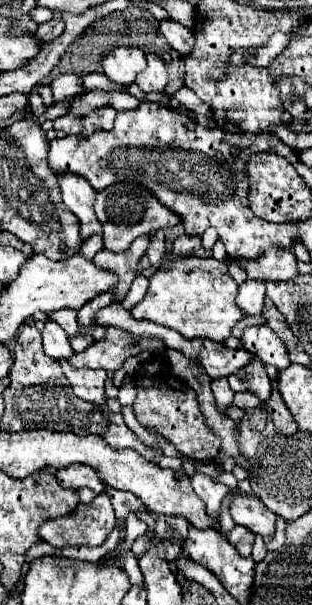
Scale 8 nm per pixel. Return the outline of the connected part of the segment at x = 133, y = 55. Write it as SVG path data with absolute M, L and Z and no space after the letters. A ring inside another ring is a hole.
M118 47L102 61L104 75L122 85L130 85L136 75L146 67L146 55L138 47Z

